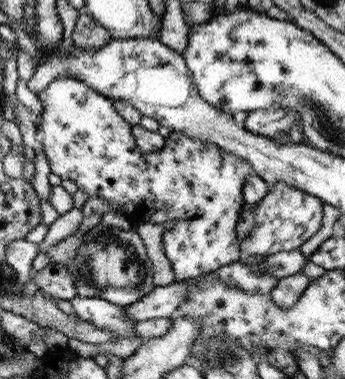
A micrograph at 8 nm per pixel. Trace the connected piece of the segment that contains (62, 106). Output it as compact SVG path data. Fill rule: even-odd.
M57 75L53 78L43 89L43 91L36 94L40 104L42 105L42 112L37 123L37 129L40 131L40 144L42 152L45 154L48 166L51 172L53 172L61 180L69 179L75 183L75 187L79 191L83 191L87 197L99 197L103 201L107 201L111 207L117 207L120 209L120 213L129 217L133 223L148 222L161 224L163 221L173 221L173 226L169 230L165 230L161 236L162 250L169 261L172 271L174 272L174 279L185 280L193 279L193 277L199 277L201 275L207 275L210 271L214 271L218 267L225 264L230 264L239 261L242 257L239 251L239 241L236 238L235 222L239 217L240 212L244 208L244 201L242 200L242 187L244 186L246 177L252 173L252 167L243 158L238 158L237 155L230 151L225 151L220 147L217 147L214 143L202 142L195 138L184 136L181 133L171 131L167 138L164 138L164 146L155 153L146 153L141 151L134 142L133 136L130 132L130 125L125 122L116 112L113 110L113 104L110 99L102 97L95 93L87 86L83 85L79 80L73 78L66 78L65 76Z

